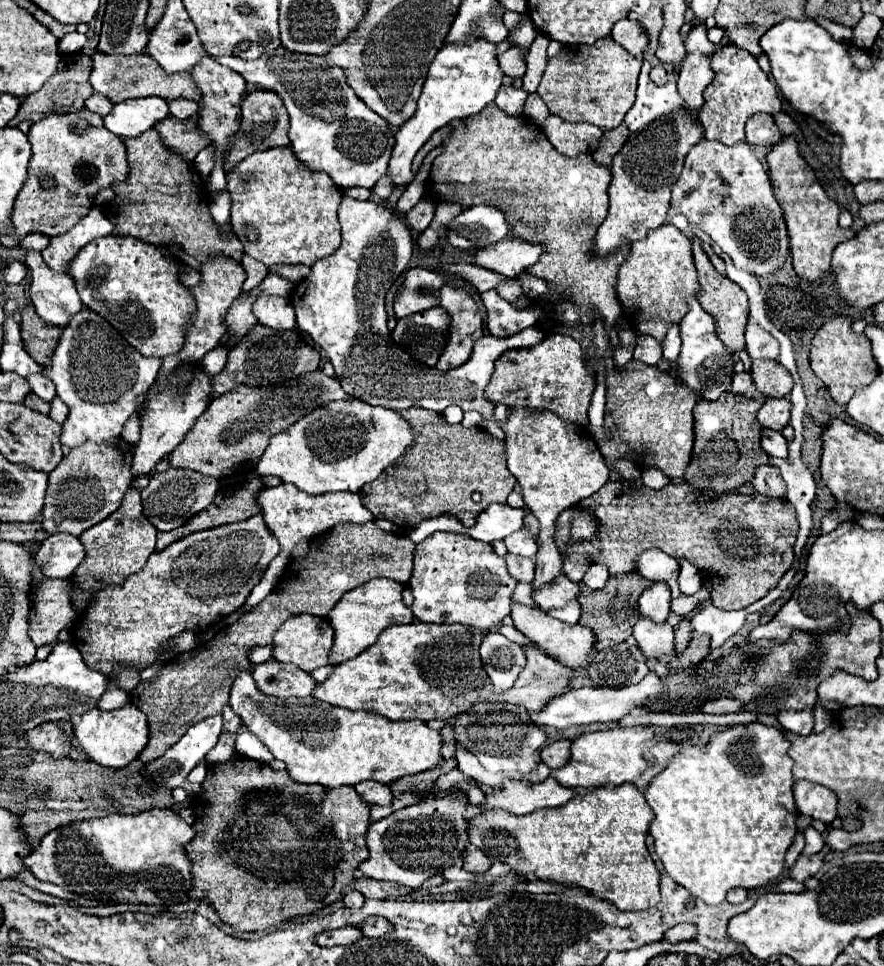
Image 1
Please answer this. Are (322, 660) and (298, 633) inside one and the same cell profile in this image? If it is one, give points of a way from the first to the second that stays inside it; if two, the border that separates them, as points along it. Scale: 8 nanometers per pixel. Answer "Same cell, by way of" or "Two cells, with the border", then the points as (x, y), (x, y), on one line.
Same cell, by way of (310, 649)

